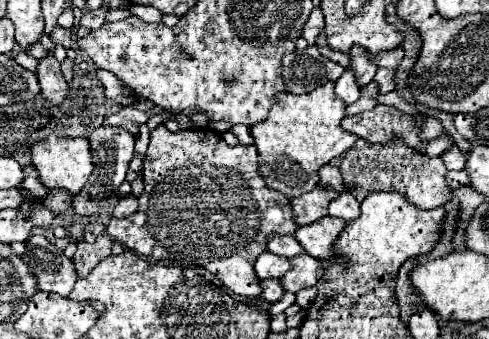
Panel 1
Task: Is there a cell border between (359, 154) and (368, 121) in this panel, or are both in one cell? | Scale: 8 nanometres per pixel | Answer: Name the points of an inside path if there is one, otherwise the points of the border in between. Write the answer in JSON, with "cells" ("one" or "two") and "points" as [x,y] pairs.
{"cells":"two","points":[[358,139],[366,140],[369,144],[376,144],[387,143],[395,138],[403,137],[404,141],[411,148],[415,148],[422,155],[426,155]]}

